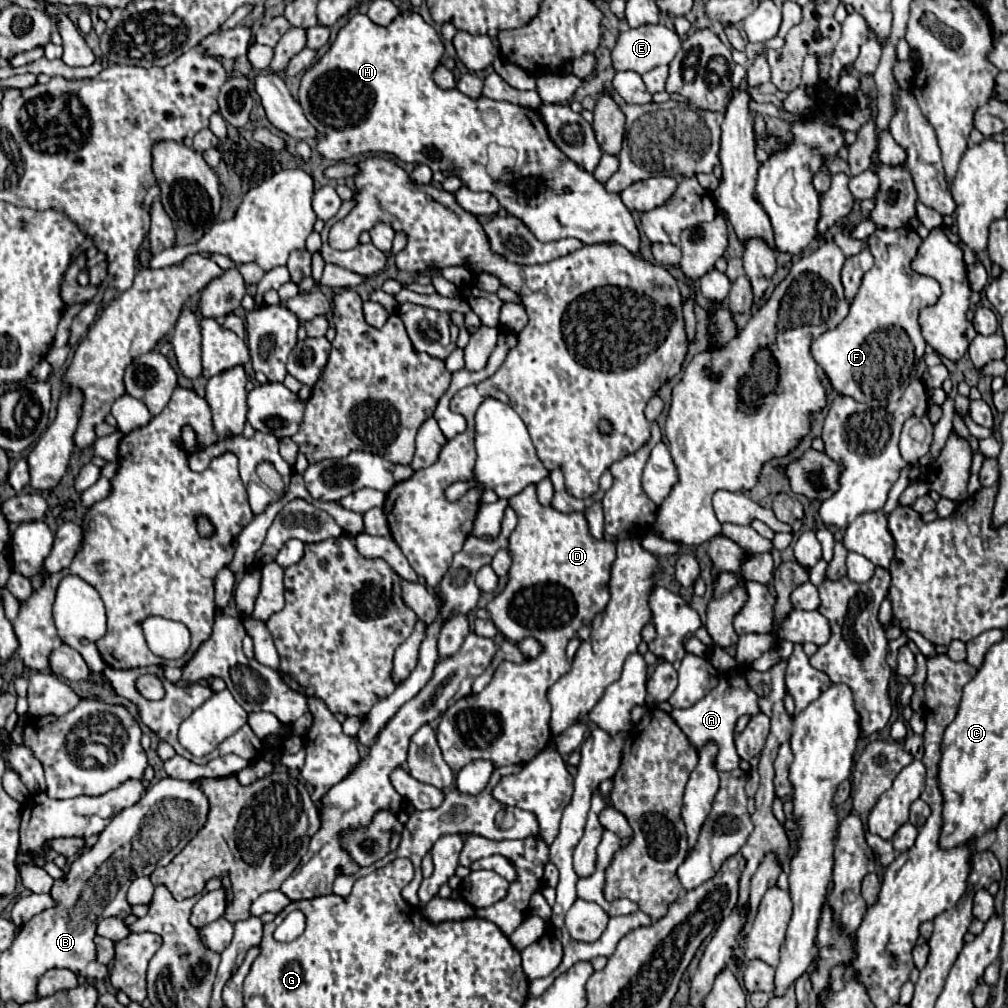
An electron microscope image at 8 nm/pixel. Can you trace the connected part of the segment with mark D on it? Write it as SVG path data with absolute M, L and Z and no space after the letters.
M528 484L518 496L512 496L508 502L510 502L510 506L514 508L514 512L518 514L518 526L516 526L514 532L510 534L510 546L508 546L508 548L510 548L510 556L512 556L512 566L510 566L510 572L508 572L510 580L508 580L506 588L504 588L492 602L486 604L486 612L490 614L492 624L506 636L506 639L518 642L526 638L526 636L532 636L532 638L536 638L536 640L542 642L544 650L542 650L542 654L540 654L538 658L526 660L524 664L516 664L509 661L502 662L500 666L496 668L496 672L494 672L494 676L492 676L492 682L490 682L480 694L468 694L468 696L464 696L464 698L456 700L456 702L442 714L442 720L440 720L440 724L438 724L436 736L438 736L438 744L440 744L440 748L442 748L444 760L446 760L446 764L448 764L454 772L458 772L460 768L464 768L464 766L470 764L472 760L480 760L480 758L482 758L482 760L490 760L490 762L494 764L494 768L508 766L508 764L520 764L520 766L522 766L522 764L530 762L538 752L542 752L542 750L546 748L546 744L548 744L548 740L550 740L550 736L552 736L550 726L548 726L548 724L550 724L550 704L548 704L548 700L546 700L546 692L548 692L548 688L562 676L562 672L568 672L568 668L570 668L570 662L566 660L566 644L576 636L576 632L578 632L580 626L592 624L594 616L596 616L598 612L602 612L602 610L606 608L608 600L610 600L608 582L610 582L610 568L612 568L612 562L614 562L614 542L592 538L590 532L588 532L586 518L584 518L582 512L562 514L562 512L558 512L558 510L554 510L554 508L544 508L544 506L538 502L538 498L536 498L536 486L534 486L534 484Z

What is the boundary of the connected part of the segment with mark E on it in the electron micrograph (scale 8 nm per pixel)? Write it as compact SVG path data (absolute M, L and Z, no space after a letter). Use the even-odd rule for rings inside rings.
M640 26L622 32L612 50L616 70L646 74L656 66L670 64L680 50L680 38L666 26Z

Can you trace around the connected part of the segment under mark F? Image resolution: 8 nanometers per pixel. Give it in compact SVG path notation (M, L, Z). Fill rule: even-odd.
M904 226L898 230L876 230L868 238L868 248L876 260L874 268L870 272L866 272L866 276L862 278L862 286L850 304L848 316L834 330L828 330L820 338L816 338L810 348L812 358L824 370L832 388L838 394L850 396L850 398L862 400L862 402L866 402L866 400L894 402L908 388L910 372L912 372L912 366L916 360L914 356L924 354L924 348L926 348L926 342L924 342L924 338L920 334L920 326L918 326L918 312L920 312L920 308L930 306L940 298L940 284L934 278L920 276L910 270L910 260L916 256L920 242L922 242L920 236L910 226Z

